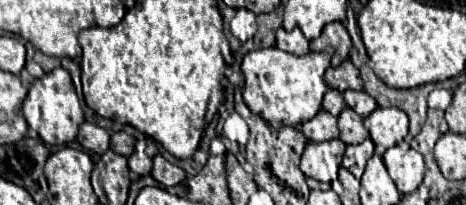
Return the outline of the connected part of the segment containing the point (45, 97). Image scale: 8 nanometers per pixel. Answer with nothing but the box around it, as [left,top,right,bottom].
[23,67,85,145]

